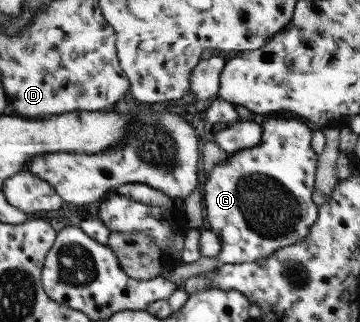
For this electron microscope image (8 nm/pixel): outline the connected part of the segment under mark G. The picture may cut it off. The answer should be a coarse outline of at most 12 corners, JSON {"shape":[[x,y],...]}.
{"shape":[[296,119],[202,191],[219,265],[266,259],[318,217],[319,155]]}

